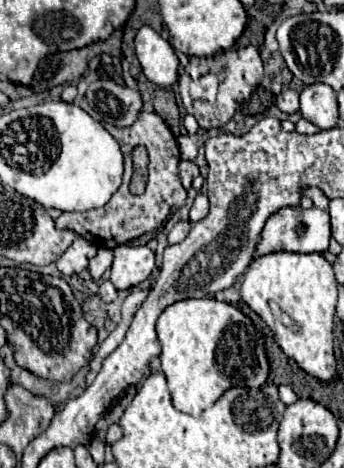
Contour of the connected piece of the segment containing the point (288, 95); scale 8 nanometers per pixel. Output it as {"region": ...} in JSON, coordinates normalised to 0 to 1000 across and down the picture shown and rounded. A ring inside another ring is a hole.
{"region":[[[826,190],[808,212],[802,212],[802,224],[814,229],[814,237],[826,241],[860,241],[866,237],[866,199],[855,190]]]}

